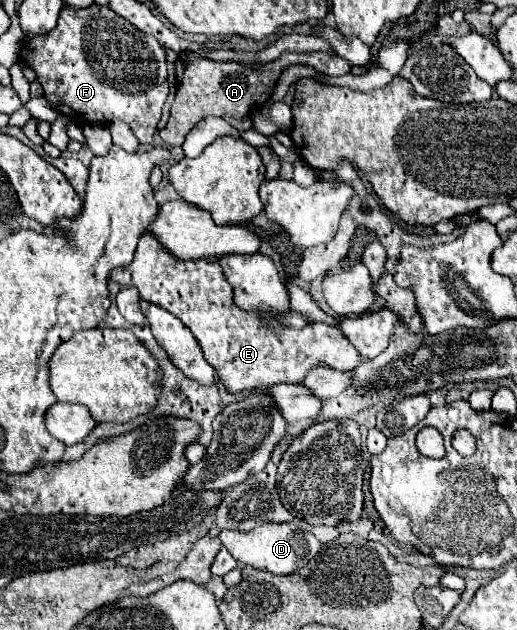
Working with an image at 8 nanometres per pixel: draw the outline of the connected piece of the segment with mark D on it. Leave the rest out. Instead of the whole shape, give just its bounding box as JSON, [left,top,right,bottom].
[220,523,322,575]

